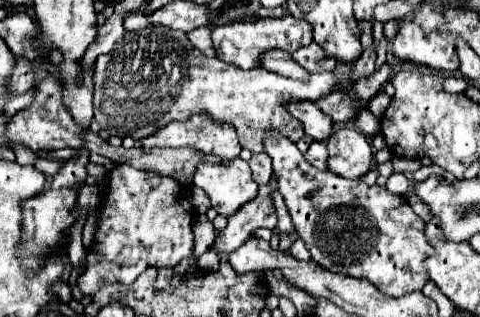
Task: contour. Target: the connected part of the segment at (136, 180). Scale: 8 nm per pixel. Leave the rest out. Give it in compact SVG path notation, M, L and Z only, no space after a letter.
M119 165L111 171L111 181L105 191L105 201L101 209L101 223L95 233L95 241L91 251L87 253L87 269L79 277L77 285L83 295L91 295L107 283L131 285L139 273L143 273L149 265L153 267L175 267L181 259L193 253L193 207L187 199L185 189L169 177L161 177L149 171L139 171L131 165Z

